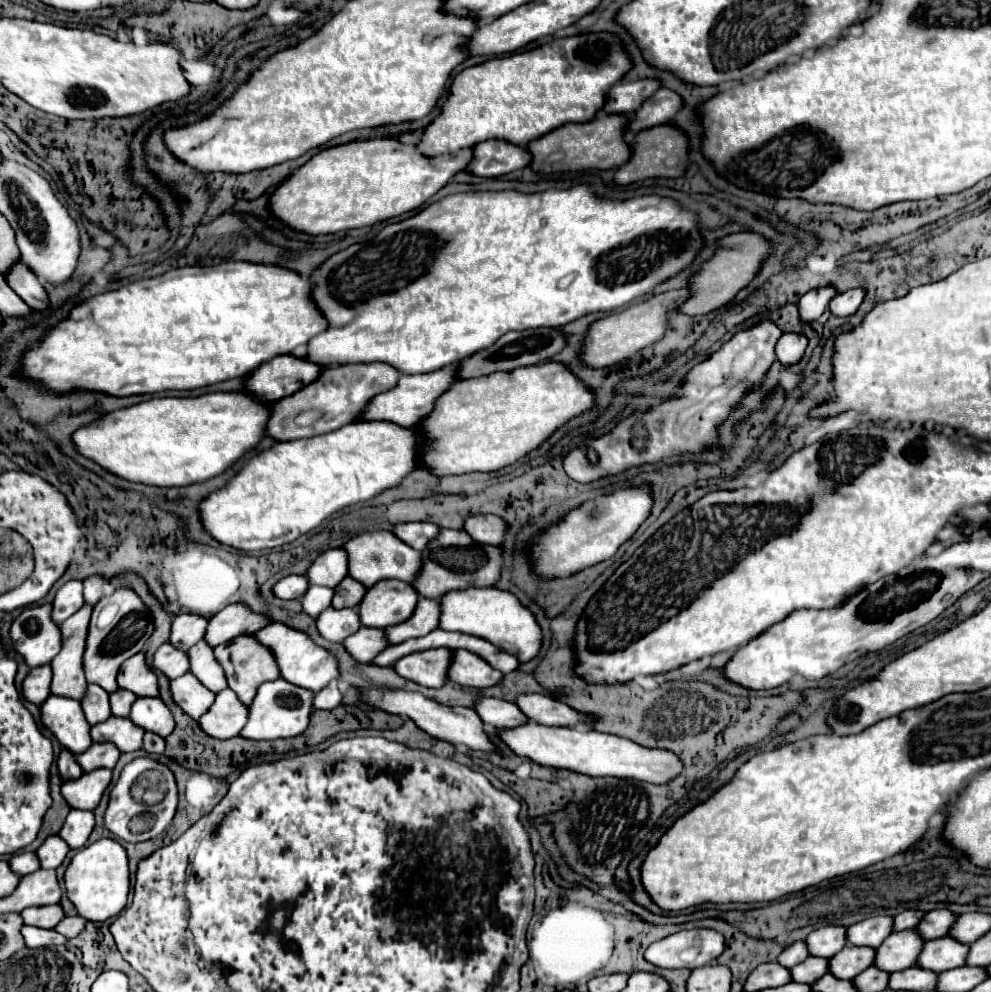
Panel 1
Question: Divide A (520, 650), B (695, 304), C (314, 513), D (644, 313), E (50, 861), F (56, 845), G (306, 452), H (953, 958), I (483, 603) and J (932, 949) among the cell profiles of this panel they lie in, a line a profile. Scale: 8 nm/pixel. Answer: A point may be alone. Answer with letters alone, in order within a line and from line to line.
A I
B
C G
D
E F
H J

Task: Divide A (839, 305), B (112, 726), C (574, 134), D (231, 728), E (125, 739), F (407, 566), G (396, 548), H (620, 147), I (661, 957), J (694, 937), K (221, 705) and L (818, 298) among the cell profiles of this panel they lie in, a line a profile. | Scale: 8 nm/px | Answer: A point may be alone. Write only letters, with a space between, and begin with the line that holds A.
A
B E
C H
D K
F G
I J
L

